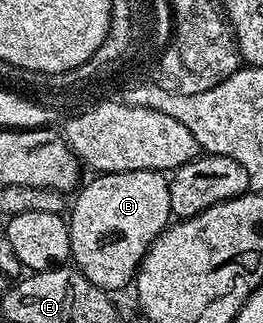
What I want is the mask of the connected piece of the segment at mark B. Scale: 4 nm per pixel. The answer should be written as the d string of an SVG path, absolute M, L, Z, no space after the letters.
M122 171L108 175L99 173L94 178L92 183L84 182L78 188L74 196L75 204L72 207L70 204L69 207L71 259L81 274L93 281L93 285L105 292L116 293L115 291L121 290L126 283L128 286L134 280L143 256L172 222L169 179L162 171Z

